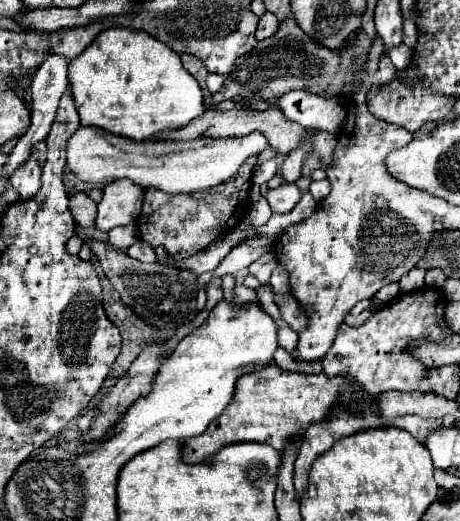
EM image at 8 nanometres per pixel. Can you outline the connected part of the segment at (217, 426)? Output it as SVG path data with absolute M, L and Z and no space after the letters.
M278 365L264 367L262 371L254 371L250 375L242 375L238 379L238 387L234 389L234 403L208 429L198 435L198 439L188 439L182 443L182 461L184 463L200 463L220 451L230 443L240 441L256 441L282 451L296 435L304 433L310 425L322 425L328 419L328 413L346 387L344 377L326 377L320 375L306 375L306 373L286 373Z

